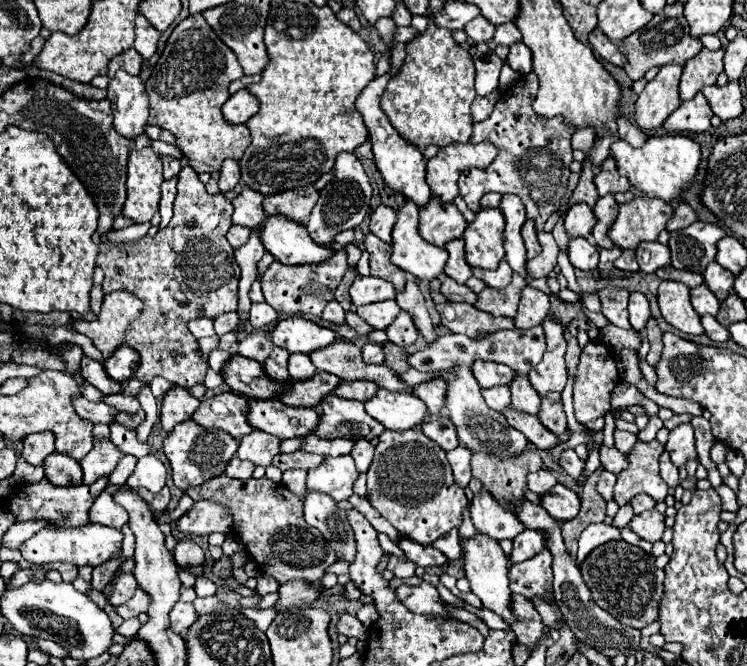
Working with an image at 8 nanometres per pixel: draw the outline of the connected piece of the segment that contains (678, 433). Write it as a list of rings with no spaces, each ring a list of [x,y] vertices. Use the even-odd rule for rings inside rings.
[[[682,423],[674,427],[668,435],[668,441],[664,449],[670,453],[670,461],[678,467],[682,467],[688,459],[698,459],[696,447],[694,447],[694,429],[690,423]]]

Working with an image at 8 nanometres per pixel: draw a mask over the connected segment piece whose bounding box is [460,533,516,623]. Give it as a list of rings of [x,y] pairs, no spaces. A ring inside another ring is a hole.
[[[474,533],[470,539],[460,537],[462,543],[462,551],[464,551],[464,571],[466,571],[466,579],[470,581],[470,589],[474,595],[478,595],[478,599],[482,601],[482,605],[494,613],[498,613],[504,621],[516,621],[512,609],[510,609],[510,587],[508,587],[508,557],[502,551],[500,543],[494,541],[492,537],[484,535],[484,533]]]

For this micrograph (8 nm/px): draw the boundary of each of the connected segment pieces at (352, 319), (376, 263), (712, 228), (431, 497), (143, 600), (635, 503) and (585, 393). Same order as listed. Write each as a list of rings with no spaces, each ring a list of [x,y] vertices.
[[[346,313],[346,323],[352,327],[352,329],[356,329],[360,335],[370,335],[372,331],[374,331],[374,327],[370,327],[362,317],[358,317],[356,313]]]
[[[366,235],[364,243],[366,243],[366,251],[370,253],[372,275],[390,281],[396,291],[402,291],[404,285],[406,285],[406,281],[408,281],[408,275],[404,271],[400,271],[400,267],[396,267],[390,261],[392,247],[388,243],[384,243],[382,239],[374,237],[374,235]]]
[[[696,221],[680,231],[670,233],[670,253],[672,253],[672,267],[702,273],[704,267],[714,261],[716,257],[716,243],[726,233],[712,223]]]
[[[408,429],[408,431],[384,431],[378,437],[374,461],[368,469],[368,501],[370,505],[388,519],[398,533],[408,535],[412,541],[420,545],[430,545],[434,539],[442,537],[450,529],[458,529],[462,525],[462,511],[468,505],[468,499],[464,495],[464,489],[456,485],[452,479],[450,465],[446,461],[446,453],[428,439],[420,429]]]
[[[138,589],[136,595],[134,595],[128,603],[114,607],[114,611],[116,611],[120,617],[124,617],[124,619],[136,617],[138,613],[144,613],[146,609],[148,609],[148,595],[146,595],[142,589]]]
[[[640,493],[640,495],[632,497],[630,505],[632,505],[632,509],[634,509],[634,515],[640,515],[640,513],[644,513],[644,511],[650,511],[650,509],[654,509],[656,501],[652,501],[652,497],[648,497],[648,495]]]
[[[588,343],[582,349],[576,373],[574,373],[574,417],[578,423],[590,423],[610,411],[610,393],[620,381],[614,353],[602,343]]]

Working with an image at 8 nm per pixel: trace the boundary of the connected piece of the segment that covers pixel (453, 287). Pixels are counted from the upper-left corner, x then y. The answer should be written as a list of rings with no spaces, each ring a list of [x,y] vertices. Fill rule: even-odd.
[[[442,277],[442,287],[440,293],[448,299],[448,301],[464,301],[464,303],[476,303],[476,293],[470,291],[466,285],[456,283],[450,277]]]

